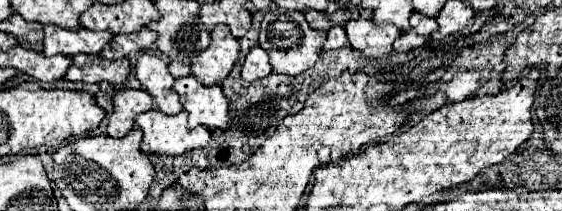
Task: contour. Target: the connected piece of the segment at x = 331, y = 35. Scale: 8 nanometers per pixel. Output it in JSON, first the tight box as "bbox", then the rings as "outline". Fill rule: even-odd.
{"bbox":[325,27,347,49],"outline":[[[331,27],[327,31],[327,41],[325,41],[325,49],[339,49],[347,45],[347,35],[343,27]]]}

